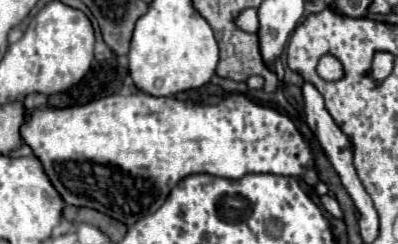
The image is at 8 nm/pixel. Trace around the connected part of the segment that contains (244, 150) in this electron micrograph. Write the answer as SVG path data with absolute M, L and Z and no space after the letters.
M123 88L118 90L114 95L102 97L98 101L92 101L88 105L80 105L80 107L68 107L68 109L52 109L48 105L34 105L26 101L26 109L28 109L28 117L26 123L22 125L22 139L24 143L28 143L34 151L34 155L44 163L46 175L50 177L52 185L58 189L58 193L62 195L62 199L68 205L76 205L76 207L90 207L96 209L100 213L106 213L114 219L118 219L120 223L124 223L126 227L132 227L142 215L152 215L154 211L158 211L158 207L162 207L162 203L166 201L166 195L172 191L172 187L194 173L208 173L208 175L216 175L216 177L226 177L226 179L240 179L248 173L276 173L276 175L304 175L306 169L316 169L316 149L320 151L318 141L314 139L314 143L310 143L308 139L304 139L304 135L296 129L294 121L270 107L258 105L254 101L250 101L246 95L242 93L232 93L228 97L224 97L218 105L198 105L194 101L178 101L174 97L154 97L142 91L124 92Z

